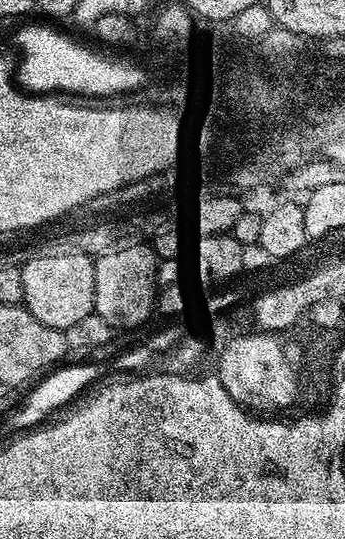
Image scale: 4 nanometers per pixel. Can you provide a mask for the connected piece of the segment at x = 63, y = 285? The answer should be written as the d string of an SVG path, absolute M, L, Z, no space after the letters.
M85 254L38 255L23 270L23 305L50 329L65 330L93 313L93 275L95 263Z

